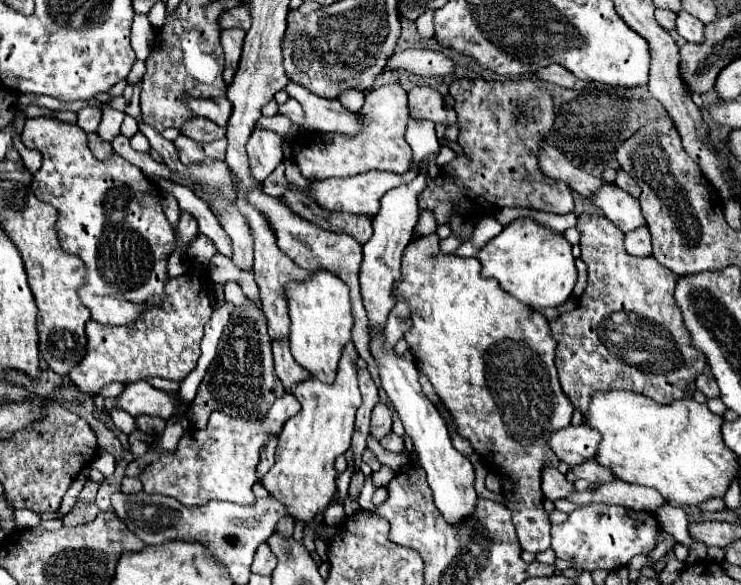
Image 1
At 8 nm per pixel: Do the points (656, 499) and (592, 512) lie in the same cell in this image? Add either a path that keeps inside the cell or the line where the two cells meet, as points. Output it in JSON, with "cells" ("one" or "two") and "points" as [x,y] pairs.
{"cells":"two","points":[[583,505],[586,505],[587,503],[622,505],[625,507],[631,507],[631,509],[651,511],[651,513],[655,514]]}

